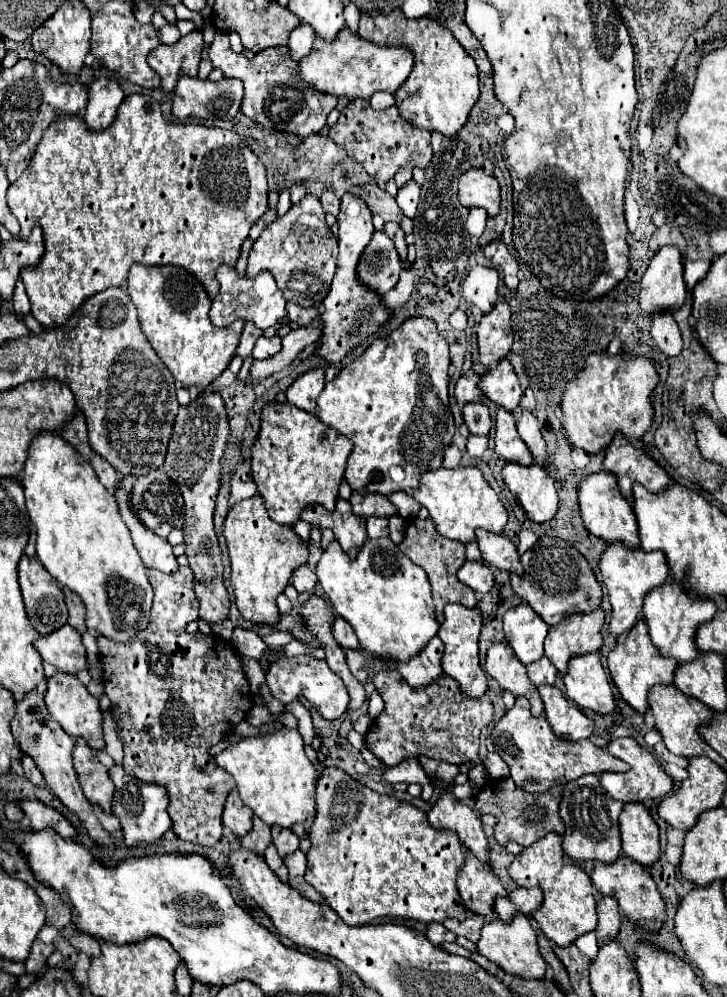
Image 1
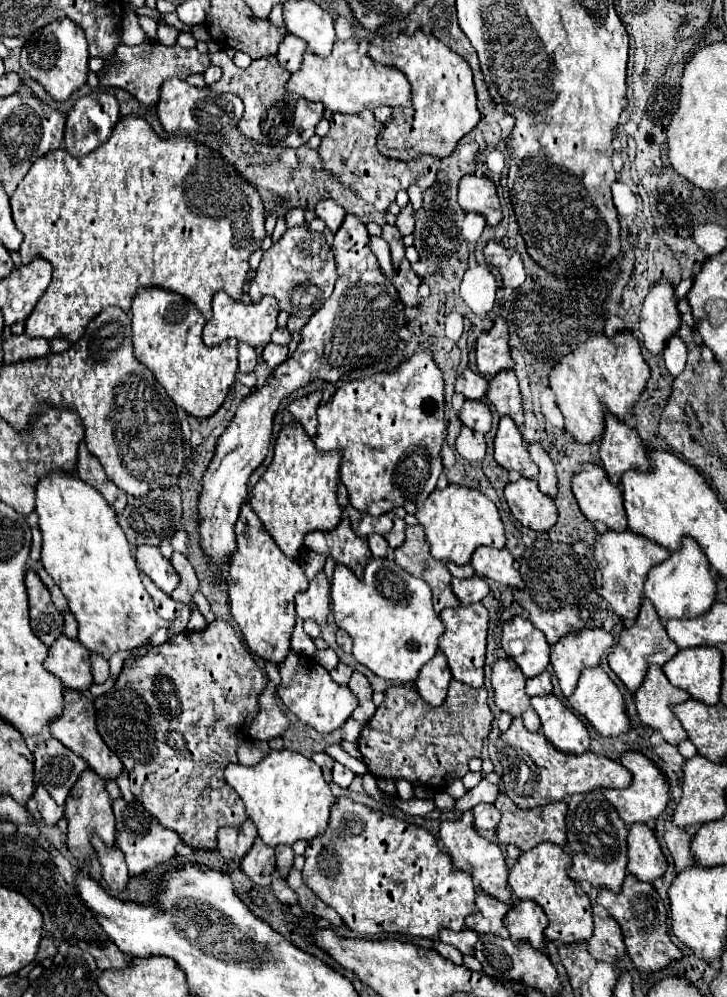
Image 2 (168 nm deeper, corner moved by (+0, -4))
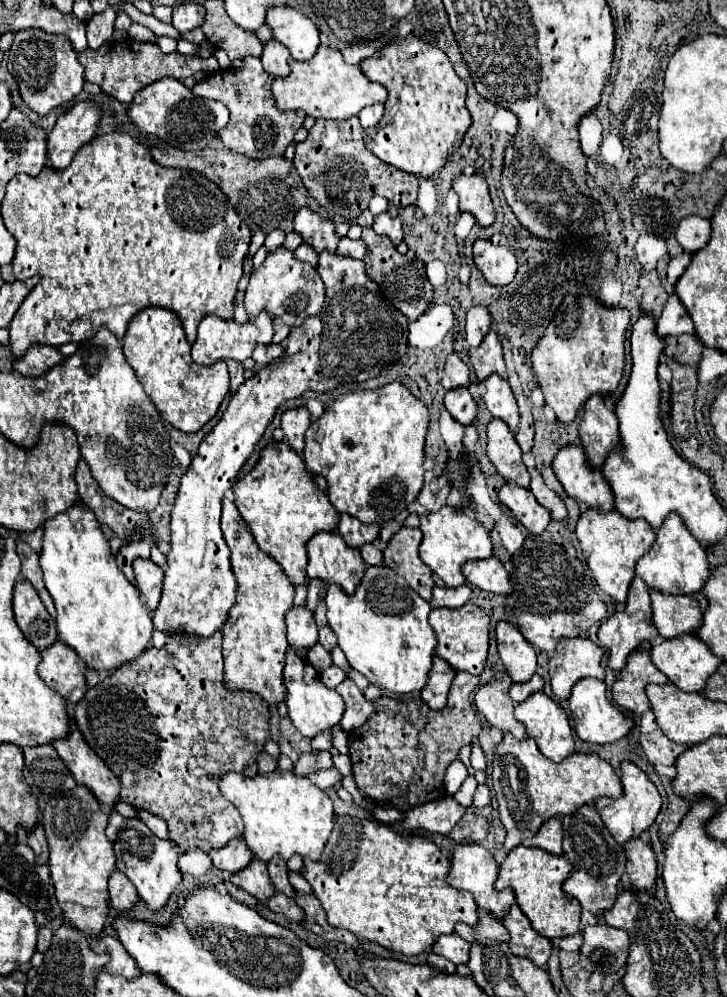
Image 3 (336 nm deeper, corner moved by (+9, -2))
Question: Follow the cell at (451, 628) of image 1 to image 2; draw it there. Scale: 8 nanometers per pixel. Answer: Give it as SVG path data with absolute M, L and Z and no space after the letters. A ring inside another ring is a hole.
M483 603L473 605L461 605L457 609L443 609L441 615L445 631L439 637L439 649L447 655L449 669L453 673L453 679L467 683L469 687L483 687L483 665L485 665L485 637L487 637L487 609Z

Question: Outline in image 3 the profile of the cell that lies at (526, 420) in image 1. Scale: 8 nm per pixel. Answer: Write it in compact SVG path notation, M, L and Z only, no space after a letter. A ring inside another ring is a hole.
M530 469L530 477L532 477L530 491L538 499L538 503L544 505L552 513L552 519L554 521L564 521L566 515L568 515L568 511L566 511L566 505L562 503L562 499L552 489L546 487L544 479L540 477L540 473L536 469Z

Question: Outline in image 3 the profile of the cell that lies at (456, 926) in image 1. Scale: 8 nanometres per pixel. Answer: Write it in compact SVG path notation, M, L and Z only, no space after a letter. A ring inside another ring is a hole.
M452 933L452 935L442 935L442 937L434 943L432 951L434 951L436 955L446 957L446 959L452 961L454 965L466 965L468 959L470 959L470 943L462 941L462 937L458 937L456 933Z

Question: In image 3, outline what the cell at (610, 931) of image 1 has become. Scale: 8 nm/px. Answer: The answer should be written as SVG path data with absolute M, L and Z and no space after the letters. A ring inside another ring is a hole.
M586 925L582 935L582 969L586 969L588 973L600 971L602 975L614 975L626 967L626 957L630 949L630 937L626 931L608 925Z

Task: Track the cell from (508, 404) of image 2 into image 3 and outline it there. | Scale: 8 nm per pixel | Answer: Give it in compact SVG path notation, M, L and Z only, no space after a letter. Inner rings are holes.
M490 375L486 381L486 393L482 397L482 401L486 403L488 411L492 413L494 419L502 419L504 423L508 423L510 431L516 433L518 431L518 407L516 407L516 399L512 395L512 389L508 385L508 381L504 381L498 375Z

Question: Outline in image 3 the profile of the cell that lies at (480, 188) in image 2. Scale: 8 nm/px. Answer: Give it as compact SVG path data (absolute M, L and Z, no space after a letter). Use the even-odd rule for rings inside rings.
M458 175L452 183L454 191L460 197L460 211L470 211L480 227L490 227L496 219L494 205L490 201L488 183L482 175Z

